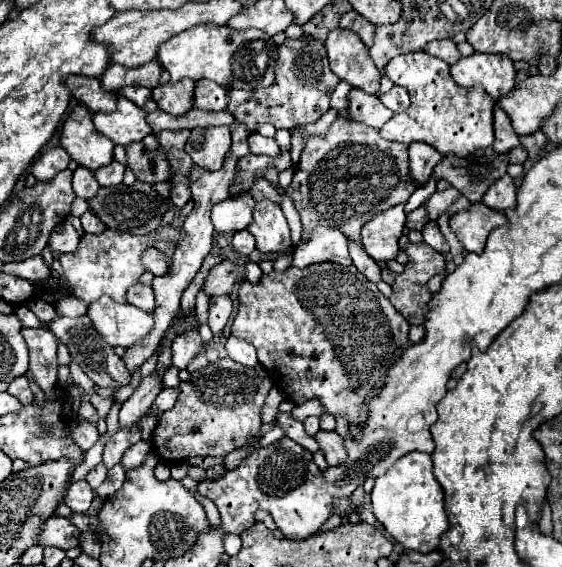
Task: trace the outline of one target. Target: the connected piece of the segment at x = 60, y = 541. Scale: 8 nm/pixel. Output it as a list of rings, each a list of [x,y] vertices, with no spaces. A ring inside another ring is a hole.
[[[52,515],[42,525],[42,533],[40,533],[38,545],[42,545],[42,547],[54,545],[54,547],[60,547],[60,549],[80,547],[80,529],[76,525],[72,525],[70,519]]]

